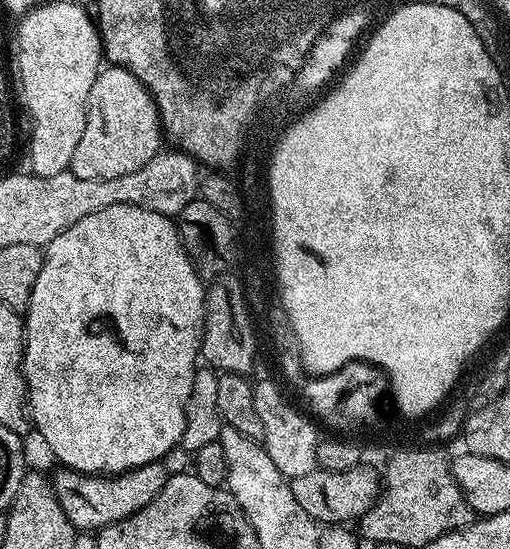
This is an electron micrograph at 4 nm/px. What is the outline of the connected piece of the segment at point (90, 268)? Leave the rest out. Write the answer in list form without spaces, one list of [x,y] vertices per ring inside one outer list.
[[[131,204],[104,206],[104,210],[96,210],[88,214],[88,218],[80,218],[80,222],[68,226],[68,230],[45,245],[40,278],[36,278],[36,286],[32,286],[32,298],[24,313],[22,376],[26,380],[29,423],[50,447],[51,454],[59,460],[62,468],[83,472],[86,476],[119,476],[121,472],[165,461],[165,456],[181,445],[188,394],[192,394],[192,378],[200,367],[205,321],[206,288],[183,249],[177,223],[169,216]]]

